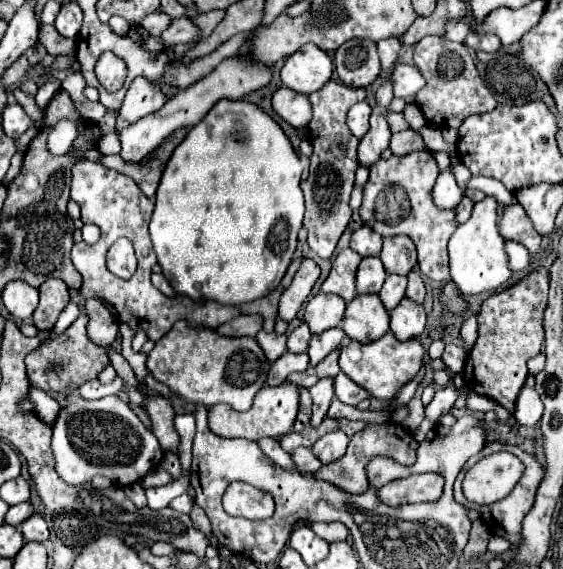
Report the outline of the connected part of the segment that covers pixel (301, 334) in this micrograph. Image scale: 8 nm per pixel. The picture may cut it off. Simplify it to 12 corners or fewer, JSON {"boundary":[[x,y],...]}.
{"boundary":[[301,323],[287,337],[287,351],[305,353],[311,331]]}

